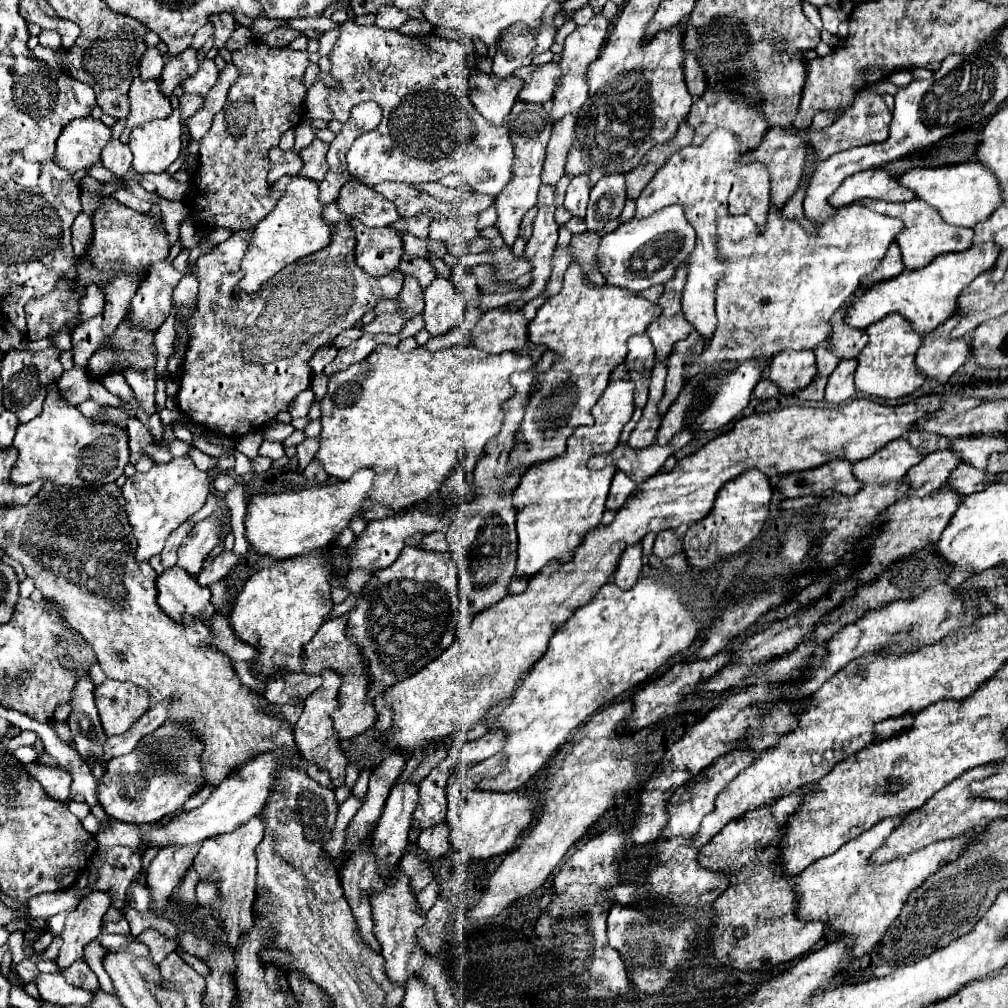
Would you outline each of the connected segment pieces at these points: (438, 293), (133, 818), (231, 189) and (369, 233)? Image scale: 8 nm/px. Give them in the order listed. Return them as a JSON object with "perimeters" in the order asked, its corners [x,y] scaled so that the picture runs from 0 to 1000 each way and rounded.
{"perimeters":[[[[433,276],[421,288],[423,306],[419,315],[423,319],[423,327],[429,333],[442,331],[458,319],[462,300],[452,292],[450,280],[446,276]]],[[[163,716],[155,726],[143,730],[127,750],[111,752],[107,756],[107,764],[97,776],[97,796],[109,812],[131,817],[159,815],[161,812],[175,808],[187,792],[194,788],[198,774],[202,774],[198,742],[202,740],[190,730],[190,726],[187,726],[187,722]]],[[[248,42],[244,48],[230,52],[230,62],[238,67],[236,81],[228,87],[226,99],[210,119],[210,127],[202,137],[198,137],[198,167],[194,173],[194,187],[200,194],[194,194],[190,204],[190,216],[196,224],[222,224],[222,226],[248,226],[254,224],[278,198],[280,190],[272,190],[266,183],[266,149],[276,145],[280,131],[294,127],[300,121],[302,111],[302,71],[306,67],[306,52],[290,48],[270,48],[262,42]]],[[[349,218],[349,226],[353,228],[353,262],[361,270],[381,274],[395,266],[401,242],[389,226],[363,226],[357,218]]]]}

